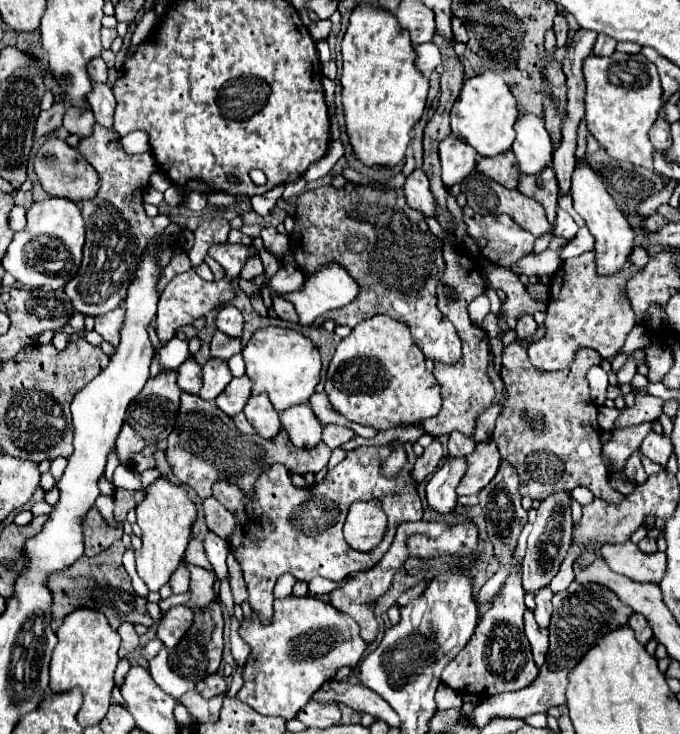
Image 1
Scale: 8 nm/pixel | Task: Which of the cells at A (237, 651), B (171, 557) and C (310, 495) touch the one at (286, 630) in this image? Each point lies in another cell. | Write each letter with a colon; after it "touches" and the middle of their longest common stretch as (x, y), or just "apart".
A: touches (246, 644)
B: apart
C: touches (269, 618)

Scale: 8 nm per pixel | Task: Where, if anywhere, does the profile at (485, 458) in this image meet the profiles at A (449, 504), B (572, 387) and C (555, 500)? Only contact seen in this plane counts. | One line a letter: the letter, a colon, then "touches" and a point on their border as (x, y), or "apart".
A: touches (461, 478)
B: touches (497, 448)
C: apart

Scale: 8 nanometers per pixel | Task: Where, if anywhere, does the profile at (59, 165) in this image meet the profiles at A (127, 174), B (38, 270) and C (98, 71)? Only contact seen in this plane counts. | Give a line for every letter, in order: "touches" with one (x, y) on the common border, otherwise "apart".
A: touches (94, 170)
B: touches (65, 197)
C: apart

